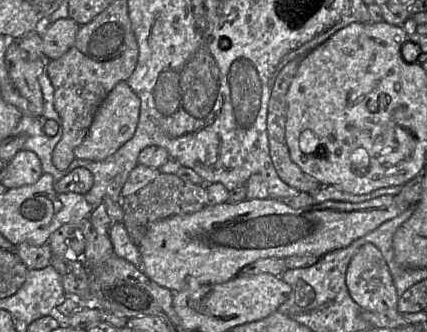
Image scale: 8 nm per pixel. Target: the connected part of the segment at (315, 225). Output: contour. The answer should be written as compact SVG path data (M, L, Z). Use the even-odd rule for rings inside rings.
M382 195L359 203L328 200L298 209L272 197L206 205L195 213L173 215L151 224L137 246L141 255L141 267L138 268L150 280L172 293L186 289L188 286L225 283L237 276L243 267L259 259L287 258L304 254L321 257L336 249L344 248L387 220L398 216L409 205L398 199L396 195Z

